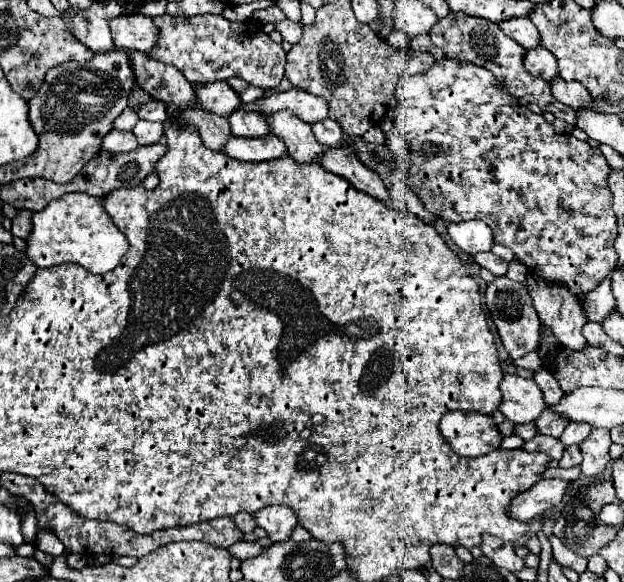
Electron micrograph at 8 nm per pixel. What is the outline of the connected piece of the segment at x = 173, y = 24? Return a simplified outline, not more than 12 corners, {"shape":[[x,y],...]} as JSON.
{"shape":[[157,16],[149,56],[191,84],[283,80],[285,50],[251,22]]}

